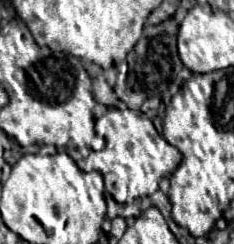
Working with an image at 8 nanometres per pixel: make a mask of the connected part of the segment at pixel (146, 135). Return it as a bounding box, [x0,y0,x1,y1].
[66,109,183,203]

